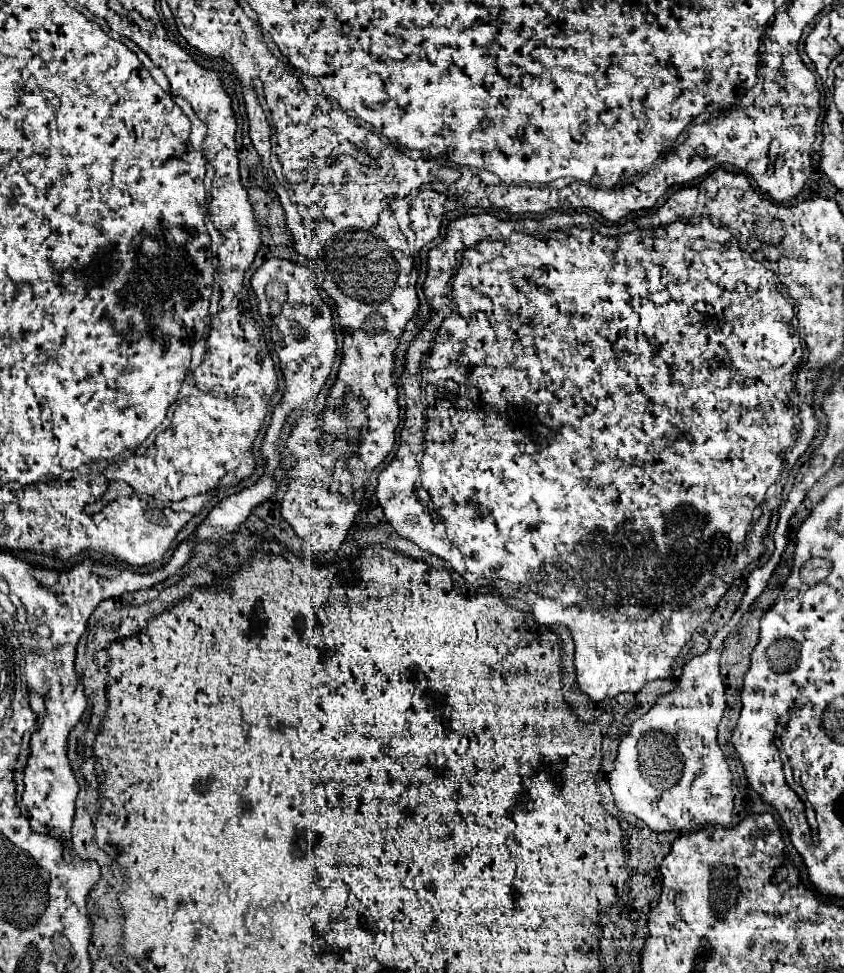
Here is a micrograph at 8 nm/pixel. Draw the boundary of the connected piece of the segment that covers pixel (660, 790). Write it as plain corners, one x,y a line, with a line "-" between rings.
732,616
726,625
727,628
715,634
707,652
685,664
677,688
665,696
659,696
655,706
631,726
629,734
619,744
619,754
609,774
615,804
619,810
629,812
639,820
643,820
655,832
693,832
703,826
727,828
731,824
733,778
717,742
717,724
721,722
723,712
727,708
725,686
719,674
719,656
727,634
739,622
739,616

